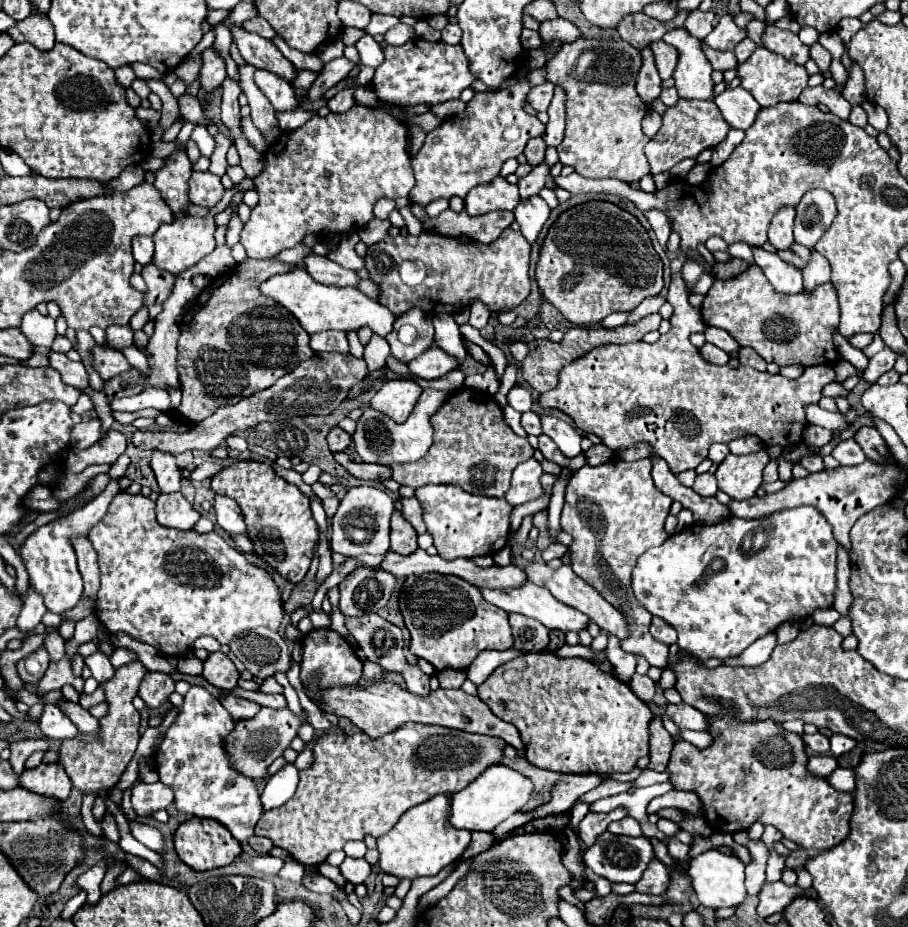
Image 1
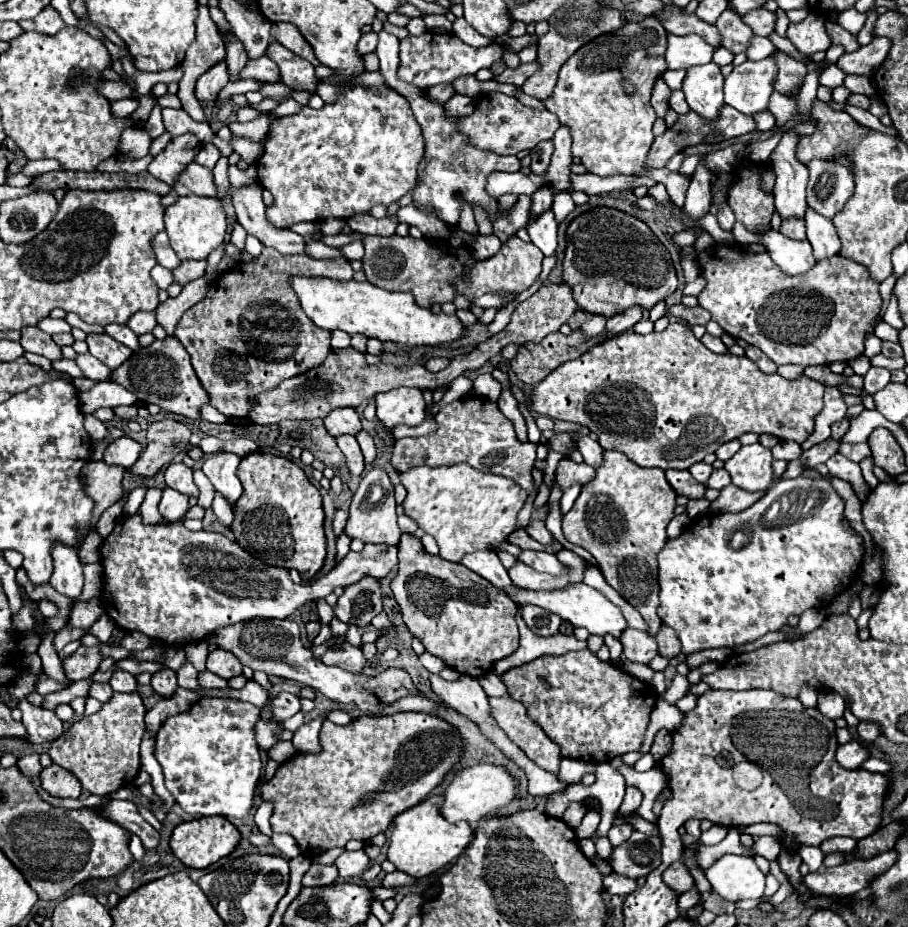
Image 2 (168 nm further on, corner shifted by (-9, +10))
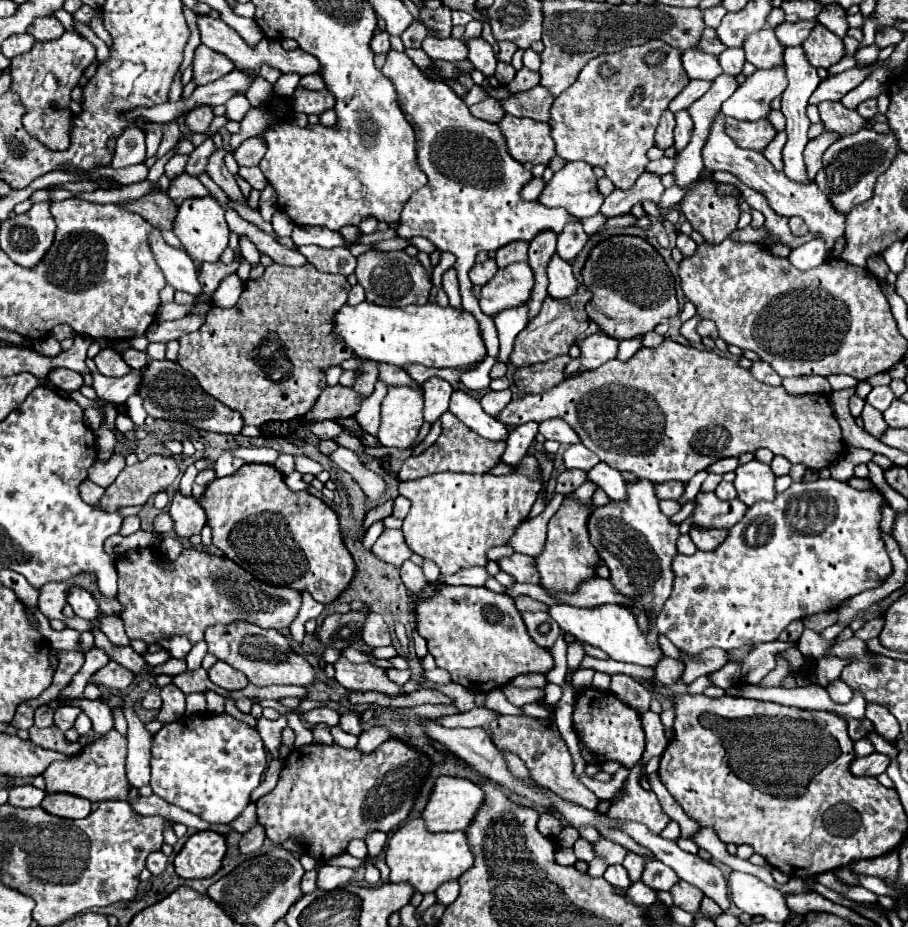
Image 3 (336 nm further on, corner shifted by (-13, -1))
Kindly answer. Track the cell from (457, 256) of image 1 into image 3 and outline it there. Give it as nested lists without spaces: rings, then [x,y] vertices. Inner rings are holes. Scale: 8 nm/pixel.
[[[366,251],[358,257],[358,267],[356,267],[356,277],[358,283],[366,289],[366,299],[376,305],[386,305],[386,307],[406,307],[410,303],[416,305],[426,305],[432,289],[432,281],[424,265],[416,259],[406,255],[404,251]]]

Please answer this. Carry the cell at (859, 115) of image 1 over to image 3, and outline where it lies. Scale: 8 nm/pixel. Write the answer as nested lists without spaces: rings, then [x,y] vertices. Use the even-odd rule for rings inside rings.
[[[866,99],[858,105],[858,113],[864,117],[864,119],[872,119],[876,113],[878,113],[878,107],[876,107],[876,99]]]

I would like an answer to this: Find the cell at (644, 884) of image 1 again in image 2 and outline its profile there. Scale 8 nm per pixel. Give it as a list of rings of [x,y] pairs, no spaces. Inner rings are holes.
[[[678,860],[670,868],[666,868],[664,882],[670,888],[674,888],[676,894],[684,894],[684,892],[694,888],[694,878],[690,876],[690,872],[688,872],[688,868],[686,868],[686,864],[682,860]]]

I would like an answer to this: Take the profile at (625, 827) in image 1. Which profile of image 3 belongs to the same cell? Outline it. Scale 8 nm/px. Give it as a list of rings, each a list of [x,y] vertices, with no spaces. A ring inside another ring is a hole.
[[[628,851],[628,855],[626,855],[626,859],[624,859],[622,865],[626,867],[626,871],[628,871],[628,875],[630,875],[632,881],[640,881],[640,875],[642,875],[642,869],[644,869],[644,861],[642,861],[640,855]]]

